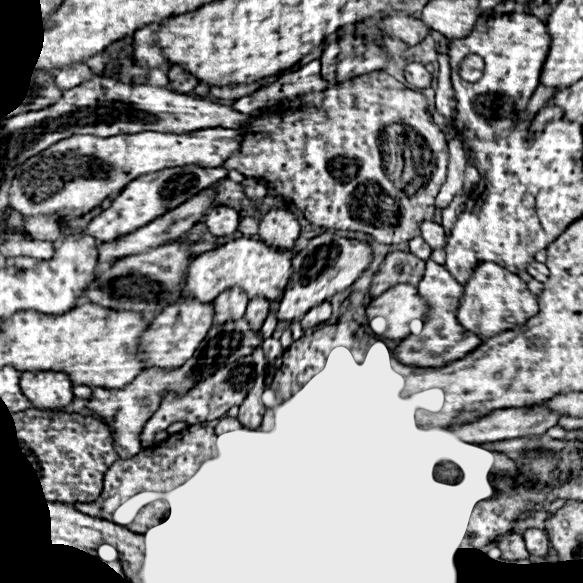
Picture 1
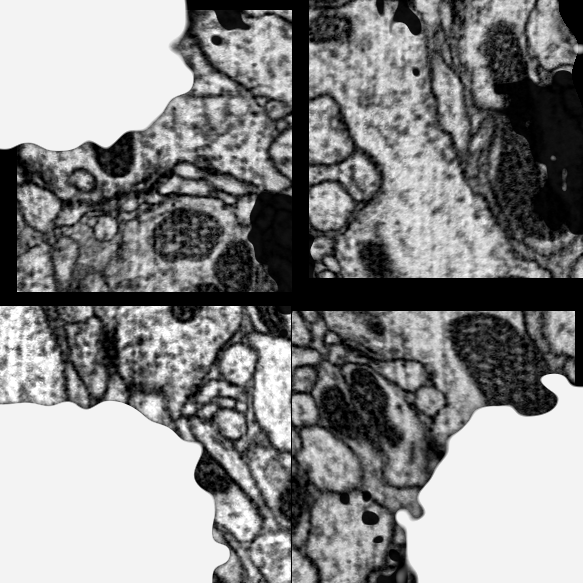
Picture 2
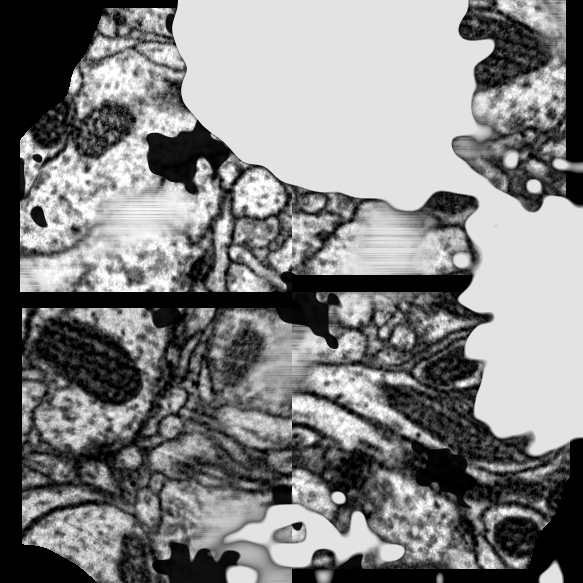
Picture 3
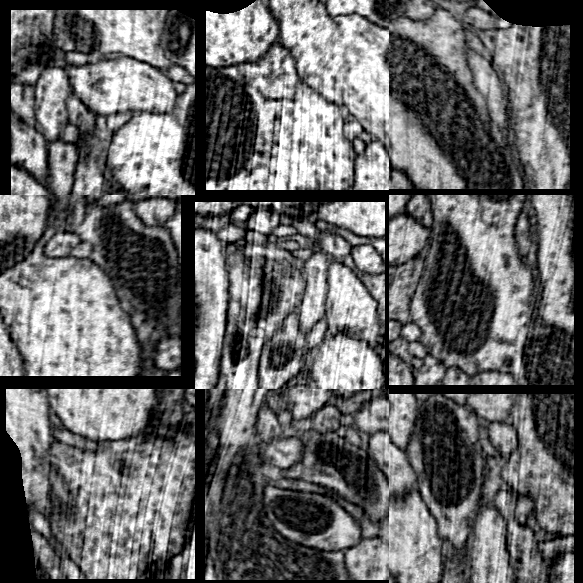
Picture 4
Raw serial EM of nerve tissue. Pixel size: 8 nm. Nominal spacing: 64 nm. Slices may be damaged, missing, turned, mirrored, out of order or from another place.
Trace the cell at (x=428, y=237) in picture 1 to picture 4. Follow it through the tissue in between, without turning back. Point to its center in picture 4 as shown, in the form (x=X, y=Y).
(x=313, y=307)

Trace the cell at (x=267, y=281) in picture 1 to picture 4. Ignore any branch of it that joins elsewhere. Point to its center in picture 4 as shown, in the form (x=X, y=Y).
(x=344, y=367)

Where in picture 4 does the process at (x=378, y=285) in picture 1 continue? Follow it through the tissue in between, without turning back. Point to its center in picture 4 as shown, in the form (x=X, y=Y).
(x=366, y=257)

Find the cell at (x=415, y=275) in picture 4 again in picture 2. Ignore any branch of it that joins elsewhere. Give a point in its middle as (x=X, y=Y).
(x=318, y=247)

